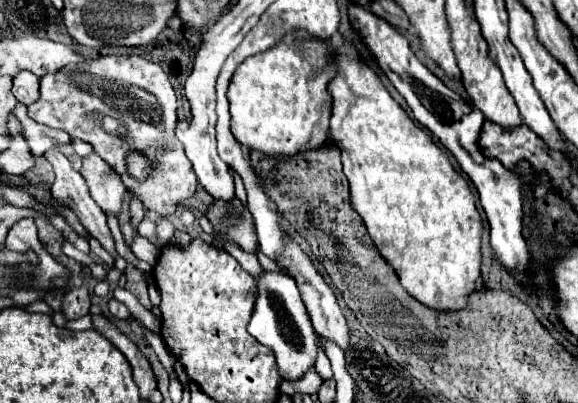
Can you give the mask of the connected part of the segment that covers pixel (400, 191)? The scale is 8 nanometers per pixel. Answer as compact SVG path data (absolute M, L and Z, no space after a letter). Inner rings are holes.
M342 42L334 56L338 74L328 86L334 98L330 136L342 150L344 174L350 182L352 208L362 216L378 252L394 268L400 284L412 298L438 312L466 308L468 296L478 290L482 264L482 218L476 210L474 194L470 192L466 180L452 168L448 156L424 130L416 128L400 104L382 86L376 72L358 58L350 42Z

